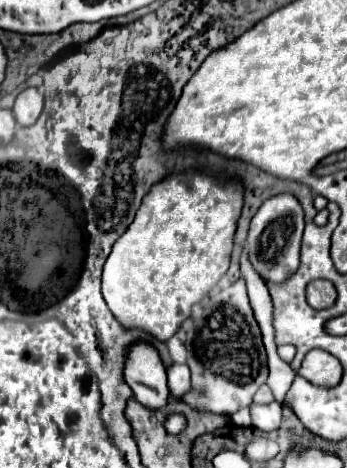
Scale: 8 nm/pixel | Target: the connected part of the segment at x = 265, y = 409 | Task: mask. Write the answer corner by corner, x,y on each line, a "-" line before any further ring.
269,402
269,404
251,404
251,422
257,430
261,432
271,432
279,428
281,422
281,404
279,402

